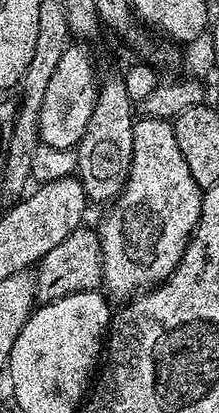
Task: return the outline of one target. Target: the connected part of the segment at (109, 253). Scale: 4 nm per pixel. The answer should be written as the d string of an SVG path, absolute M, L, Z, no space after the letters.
M140 116L133 127L133 163L127 185L108 208L112 209L107 218L97 225L108 294L130 298L155 288L173 272L199 222L203 195L177 147L174 124Z

